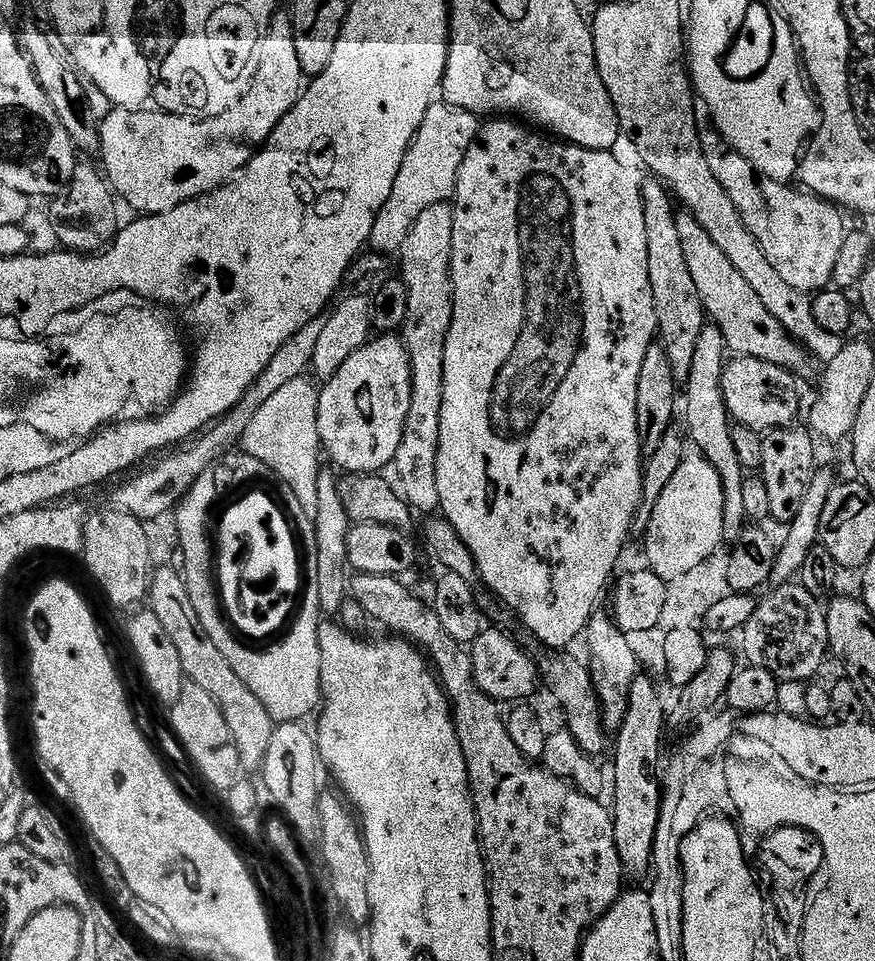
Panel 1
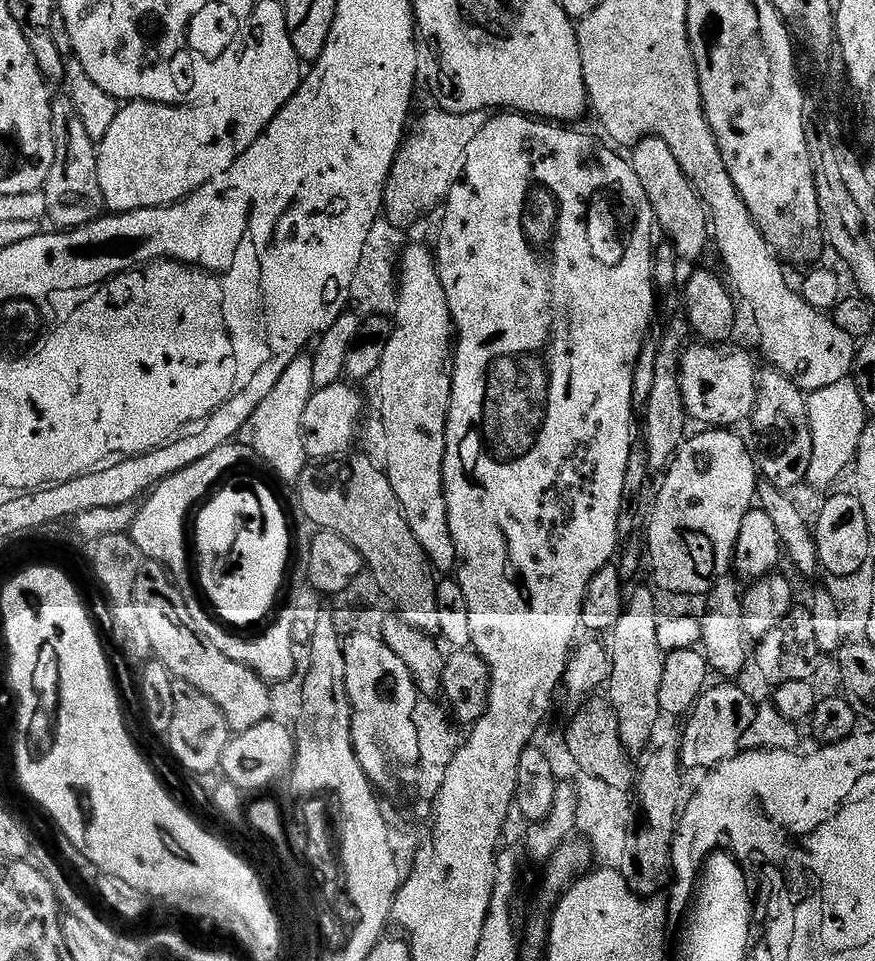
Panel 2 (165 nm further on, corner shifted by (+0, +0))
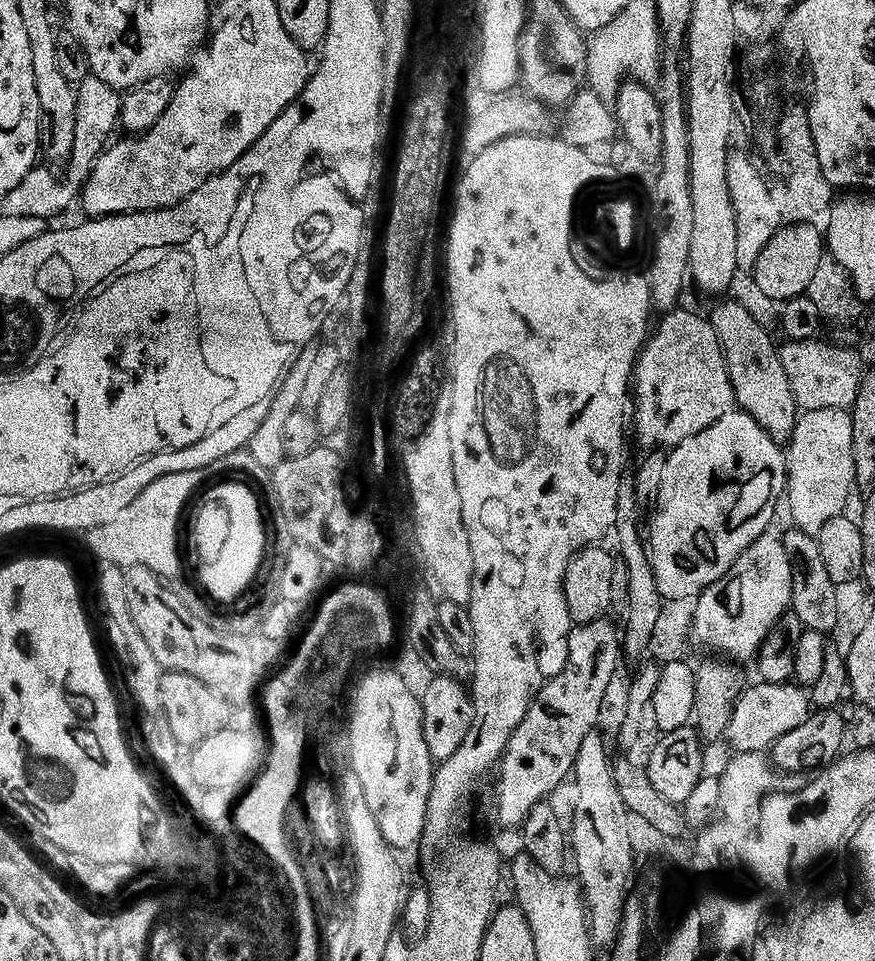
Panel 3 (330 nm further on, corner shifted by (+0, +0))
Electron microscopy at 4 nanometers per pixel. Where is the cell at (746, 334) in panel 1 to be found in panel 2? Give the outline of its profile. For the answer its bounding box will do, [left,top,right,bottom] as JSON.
[630,136,710,261]

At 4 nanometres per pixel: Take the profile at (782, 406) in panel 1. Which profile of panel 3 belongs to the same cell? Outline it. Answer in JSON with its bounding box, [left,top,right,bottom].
[634,310,736,450]

